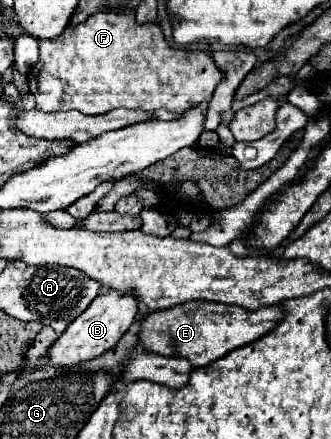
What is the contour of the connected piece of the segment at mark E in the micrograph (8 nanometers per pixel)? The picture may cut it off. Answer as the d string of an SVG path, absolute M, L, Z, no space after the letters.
M193 301L165 311L149 313L141 321L139 339L145 351L159 353L163 357L185 357L191 361L193 367L205 367L225 357L229 351L261 339L263 335L273 331L275 325L283 321L283 317L285 317L283 305L271 305L271 307L261 307L257 311L247 311L237 305Z

